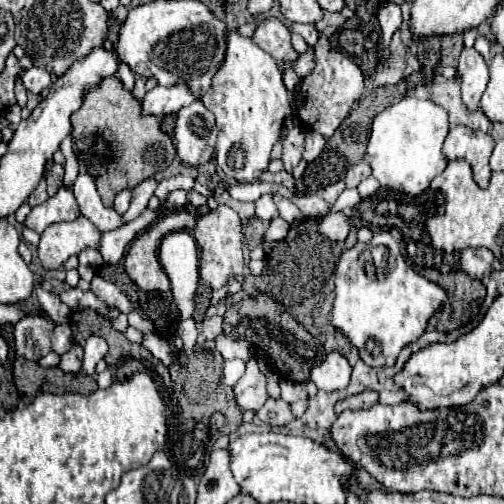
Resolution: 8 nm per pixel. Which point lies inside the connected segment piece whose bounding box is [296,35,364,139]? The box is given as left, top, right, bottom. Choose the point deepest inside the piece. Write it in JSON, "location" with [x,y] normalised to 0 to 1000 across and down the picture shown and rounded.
{"location":[647,190]}

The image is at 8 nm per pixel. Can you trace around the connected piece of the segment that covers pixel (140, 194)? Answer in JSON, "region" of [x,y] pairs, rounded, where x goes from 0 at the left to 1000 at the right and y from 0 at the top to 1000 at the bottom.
{"region":[[[294,351],[262,375],[262,403],[258,403],[258,415],[246,423],[250,438],[262,438],[278,427],[278,419],[294,407],[294,395],[306,387],[310,371],[313,371],[313,359],[306,351]]]}

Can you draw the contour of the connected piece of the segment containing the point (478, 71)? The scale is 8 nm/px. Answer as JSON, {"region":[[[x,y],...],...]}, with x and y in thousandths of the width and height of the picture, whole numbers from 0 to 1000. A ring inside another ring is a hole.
{"region":[[[917,97],[909,149],[913,149],[913,173],[917,173],[917,200],[933,220],[944,220],[952,208],[952,192],[972,157],[960,113],[944,97]]]}

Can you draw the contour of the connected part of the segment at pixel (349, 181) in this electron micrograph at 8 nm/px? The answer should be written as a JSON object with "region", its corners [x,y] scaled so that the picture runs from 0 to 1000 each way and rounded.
{"region":[[[714,319],[710,327],[702,327],[702,331],[694,331],[690,335],[690,343],[687,343],[687,371],[710,371],[710,363],[714,359],[722,359],[726,351],[734,351],[734,327],[726,323],[726,319]]]}

